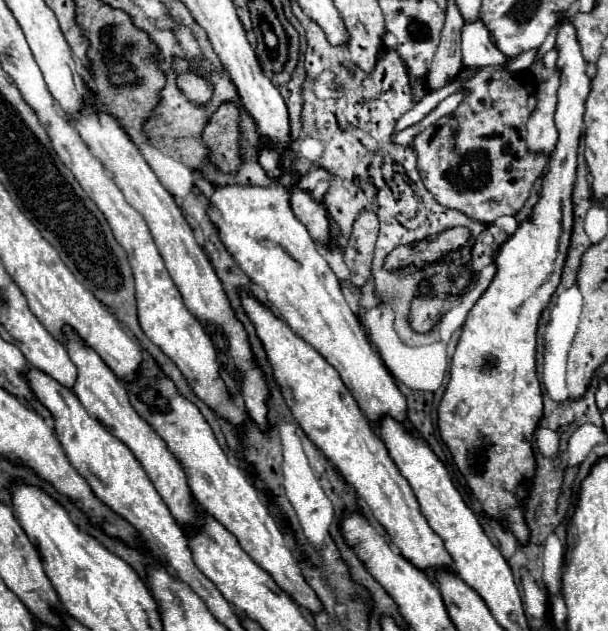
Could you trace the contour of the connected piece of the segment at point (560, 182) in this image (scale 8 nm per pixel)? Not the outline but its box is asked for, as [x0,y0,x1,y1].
[439,22,591,544]

